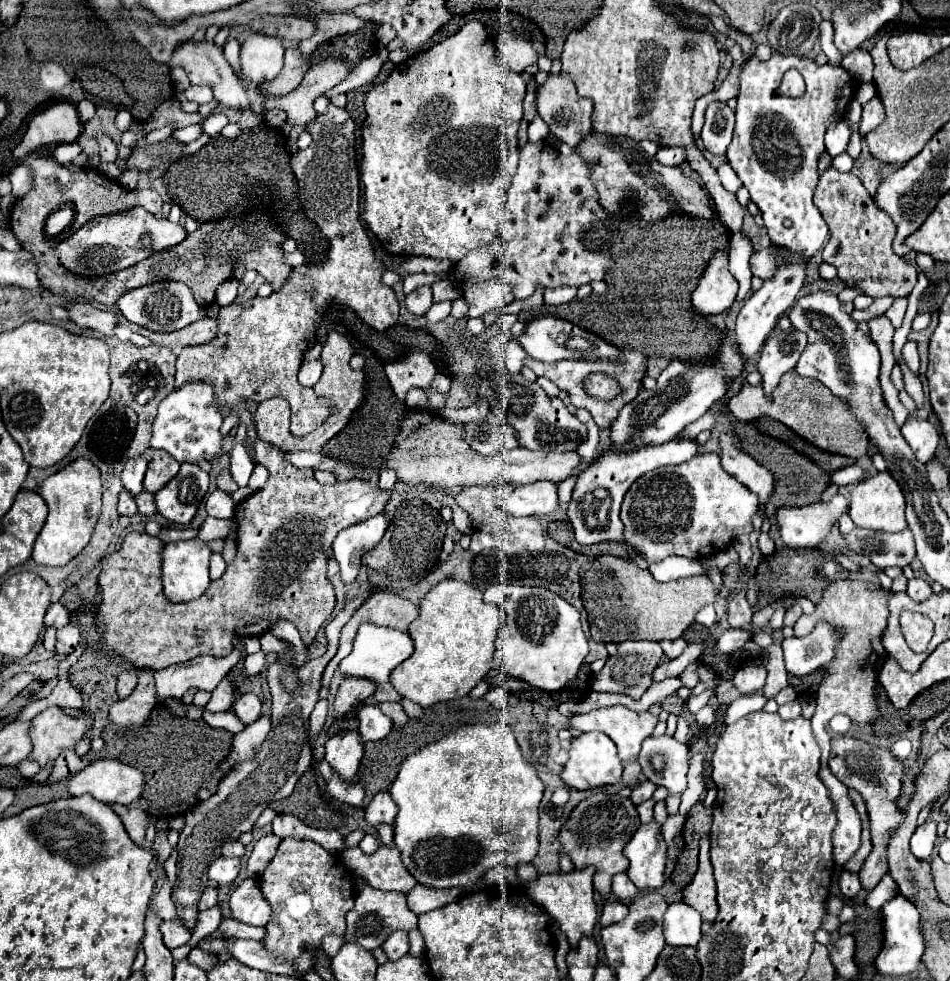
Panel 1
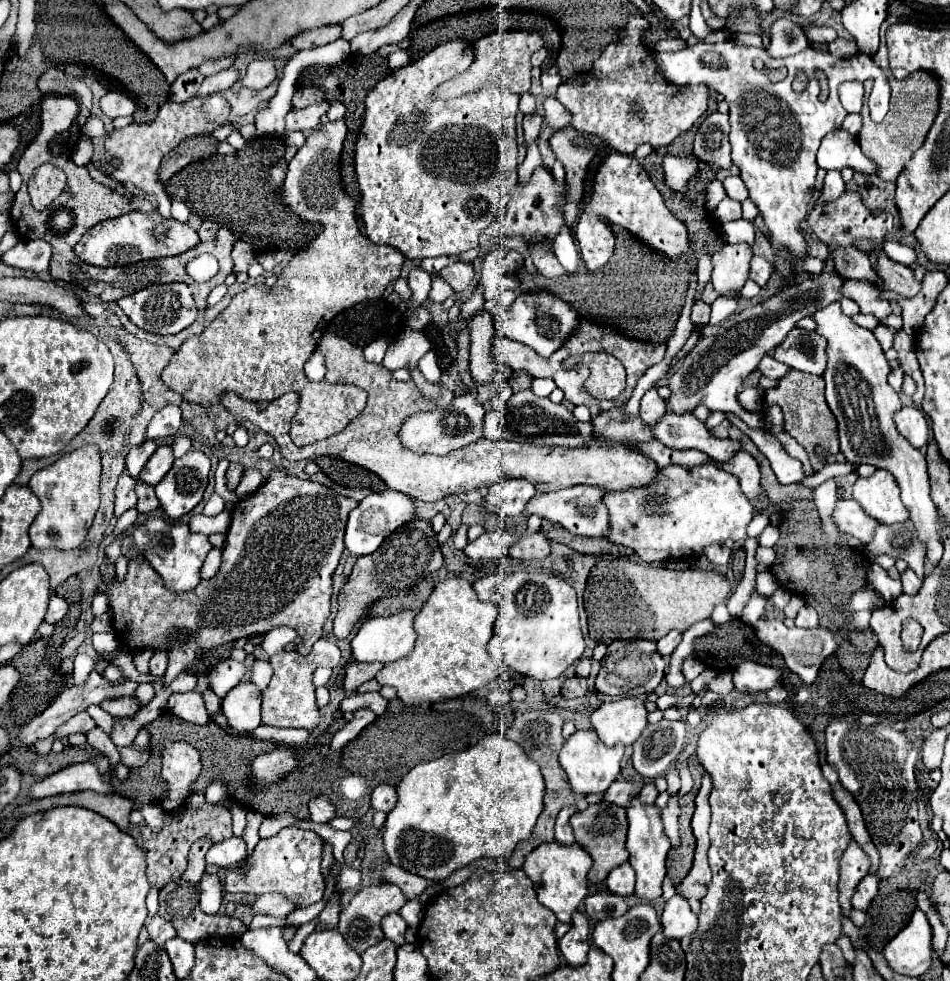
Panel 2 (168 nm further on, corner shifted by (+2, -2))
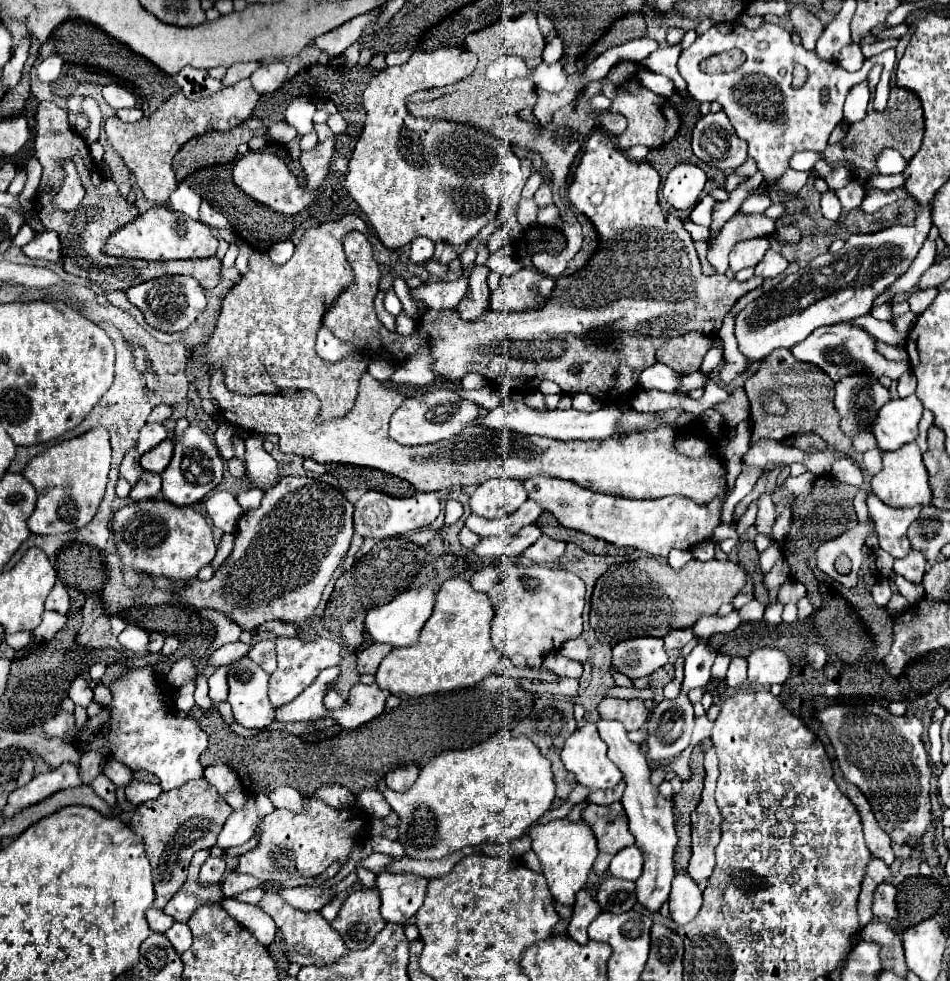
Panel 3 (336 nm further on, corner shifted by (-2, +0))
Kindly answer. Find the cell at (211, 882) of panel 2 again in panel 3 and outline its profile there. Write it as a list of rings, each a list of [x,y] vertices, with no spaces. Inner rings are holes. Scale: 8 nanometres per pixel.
[[[208,857],[200,869],[202,883],[220,883],[222,873],[226,873],[226,863],[222,857]]]

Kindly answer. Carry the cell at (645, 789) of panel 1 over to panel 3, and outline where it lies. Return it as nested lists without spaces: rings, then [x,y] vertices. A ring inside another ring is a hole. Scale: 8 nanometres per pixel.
[[[624,781],[620,785],[616,785],[614,789],[598,789],[598,791],[592,791],[588,801],[590,803],[598,803],[598,805],[612,805],[614,801],[620,801],[622,799],[622,793],[624,793]]]

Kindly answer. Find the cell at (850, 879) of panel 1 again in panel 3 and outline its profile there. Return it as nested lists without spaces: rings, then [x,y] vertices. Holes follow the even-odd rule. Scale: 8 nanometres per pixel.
[[[882,883],[876,889],[872,911],[880,919],[896,919],[898,917],[898,909],[896,909],[896,887],[894,885]]]

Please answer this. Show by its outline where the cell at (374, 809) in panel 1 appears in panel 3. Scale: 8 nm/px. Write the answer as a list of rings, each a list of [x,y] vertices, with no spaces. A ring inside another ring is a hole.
[[[416,763],[398,767],[386,775],[386,785],[394,791],[406,791],[416,781],[418,773],[420,773],[420,765],[416,765]]]

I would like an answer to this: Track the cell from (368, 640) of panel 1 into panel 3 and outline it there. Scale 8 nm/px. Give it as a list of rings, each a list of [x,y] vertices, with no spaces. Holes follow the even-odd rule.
[[[420,585],[420,587],[414,587],[410,591],[404,591],[404,593],[396,595],[390,603],[368,611],[368,615],[366,615],[366,631],[370,633],[370,637],[376,643],[390,643],[392,647],[414,645],[418,641],[418,635],[420,635],[424,623],[432,615],[434,603],[436,603],[436,593],[428,585]]]

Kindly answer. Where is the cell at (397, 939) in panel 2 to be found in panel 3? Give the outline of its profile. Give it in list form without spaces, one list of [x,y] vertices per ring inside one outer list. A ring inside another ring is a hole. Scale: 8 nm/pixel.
[[[382,871],[376,875],[376,889],[382,905],[380,913],[388,923],[404,925],[424,903],[428,877],[414,873],[390,873]]]

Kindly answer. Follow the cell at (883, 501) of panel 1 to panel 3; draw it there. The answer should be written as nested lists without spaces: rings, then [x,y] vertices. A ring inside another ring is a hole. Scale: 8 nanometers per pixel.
[[[906,443],[898,451],[884,453],[884,467],[870,481],[876,497],[890,507],[914,507],[914,505],[930,505],[932,491],[928,485],[928,473],[922,463],[922,453],[916,443]]]

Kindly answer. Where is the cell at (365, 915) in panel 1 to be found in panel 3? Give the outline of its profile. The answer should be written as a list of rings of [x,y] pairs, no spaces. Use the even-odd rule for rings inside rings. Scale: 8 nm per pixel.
[[[360,889],[354,891],[340,907],[336,919],[330,923],[342,937],[342,941],[346,943],[348,949],[366,949],[372,945],[374,937],[384,929],[386,921],[380,915],[380,893],[376,889],[368,891],[368,889]]]

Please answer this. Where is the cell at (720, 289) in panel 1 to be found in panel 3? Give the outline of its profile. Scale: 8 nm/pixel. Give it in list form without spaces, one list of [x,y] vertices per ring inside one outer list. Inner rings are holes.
[[[758,237],[758,239],[746,239],[740,241],[732,247],[730,251],[730,267],[732,271],[740,271],[744,267],[756,267],[756,263],[764,257],[766,249],[770,247],[766,237]]]

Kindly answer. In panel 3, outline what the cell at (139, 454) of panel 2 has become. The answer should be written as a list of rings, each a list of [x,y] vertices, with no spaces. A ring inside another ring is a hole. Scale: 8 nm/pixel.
[[[146,423],[142,429],[140,429],[140,437],[138,437],[138,443],[136,443],[136,449],[142,453],[150,451],[152,447],[156,447],[160,441],[166,439],[166,427],[162,423]]]

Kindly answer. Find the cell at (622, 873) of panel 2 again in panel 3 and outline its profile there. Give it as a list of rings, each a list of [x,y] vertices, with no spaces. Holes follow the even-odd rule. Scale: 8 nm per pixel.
[[[628,845],[618,851],[610,863],[610,873],[620,879],[636,881],[642,873],[642,853],[636,845]]]

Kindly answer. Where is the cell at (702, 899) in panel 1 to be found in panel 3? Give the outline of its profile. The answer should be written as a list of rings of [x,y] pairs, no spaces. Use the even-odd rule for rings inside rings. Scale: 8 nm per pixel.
[[[714,747],[704,757],[704,791],[702,801],[692,811],[692,857],[688,863],[688,875],[694,881],[708,879],[714,871],[714,849],[720,841],[722,815],[714,801],[714,789],[718,779],[718,757]]]

